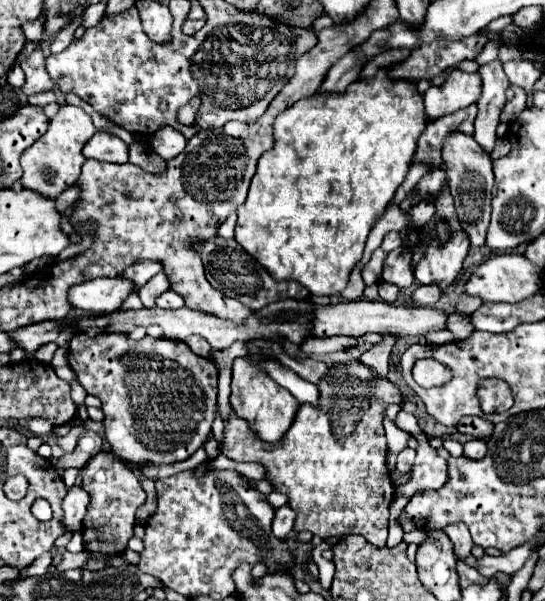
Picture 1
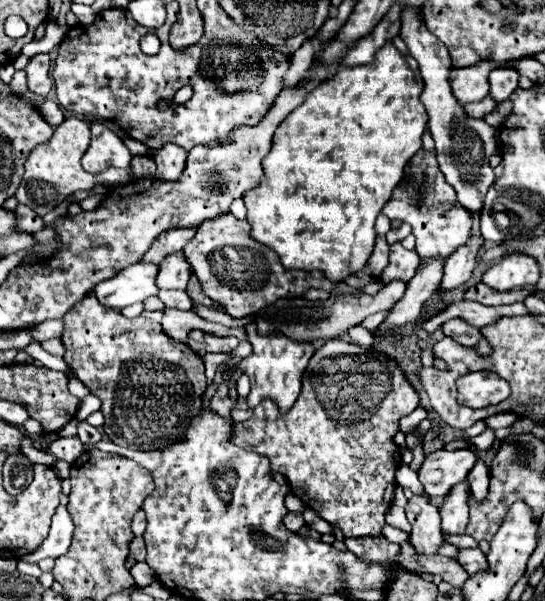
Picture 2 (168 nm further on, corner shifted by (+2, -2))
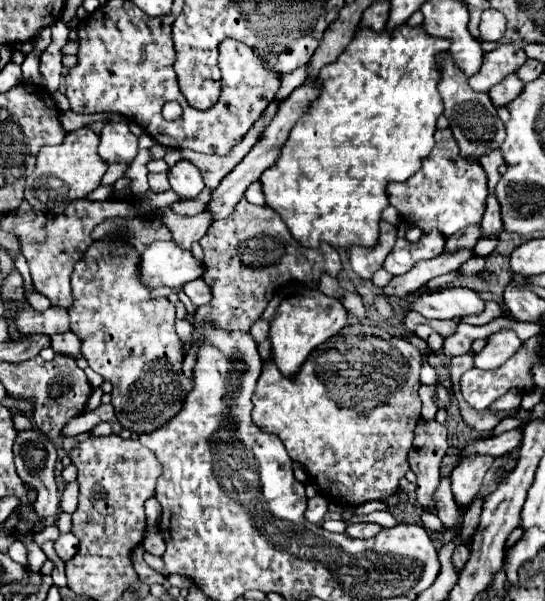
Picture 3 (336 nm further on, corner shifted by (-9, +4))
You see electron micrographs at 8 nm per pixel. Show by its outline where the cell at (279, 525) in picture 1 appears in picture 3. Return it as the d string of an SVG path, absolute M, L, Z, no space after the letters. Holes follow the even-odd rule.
M314 496L314 498L310 498L310 500L308 500L306 518L308 518L310 522L320 524L320 522L322 522L322 518L324 518L324 514L326 514L326 510L328 510L328 500L326 500L324 496Z

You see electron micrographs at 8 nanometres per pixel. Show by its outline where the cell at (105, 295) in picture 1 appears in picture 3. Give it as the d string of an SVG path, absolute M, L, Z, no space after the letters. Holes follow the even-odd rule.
M156 240L142 252L140 278L150 290L158 286L182 288L186 282L202 278L204 270L204 262L194 258L190 250L180 248L174 240Z

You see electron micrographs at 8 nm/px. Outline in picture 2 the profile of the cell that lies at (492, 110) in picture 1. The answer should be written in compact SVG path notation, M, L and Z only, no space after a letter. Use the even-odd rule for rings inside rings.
M495 68L495 72L489 74L489 96L493 96L493 100L497 100L497 104L505 102L515 90L517 90L517 80L519 74L513 68Z

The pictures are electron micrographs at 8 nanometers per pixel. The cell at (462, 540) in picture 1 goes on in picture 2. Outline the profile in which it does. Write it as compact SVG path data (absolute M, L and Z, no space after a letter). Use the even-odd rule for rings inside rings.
M459 482L447 496L441 506L441 528L445 534L461 536L469 524L469 508L467 508L469 484Z

